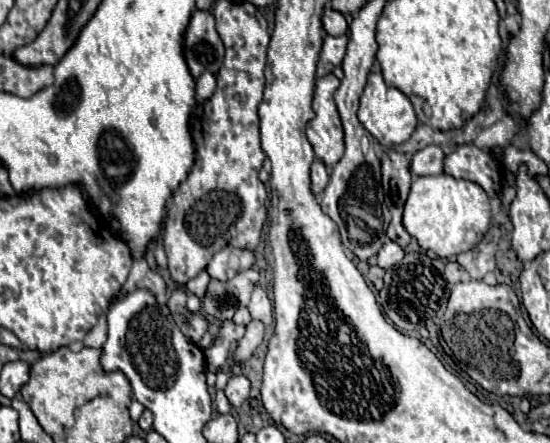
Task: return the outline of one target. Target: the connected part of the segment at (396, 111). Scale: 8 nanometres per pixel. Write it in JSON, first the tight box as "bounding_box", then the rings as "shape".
{"bounding_box":[357,73,417,147],"shape":[[[371,73],[369,75],[369,81],[365,85],[365,91],[361,95],[361,105],[359,105],[359,111],[357,111],[357,117],[361,121],[361,125],[385,147],[389,145],[399,145],[399,143],[405,143],[411,133],[415,131],[417,127],[417,117],[415,117],[415,111],[413,111],[413,105],[411,101],[407,99],[407,95],[403,95],[399,89],[395,87],[387,87],[383,83],[383,77],[381,73]]]}

